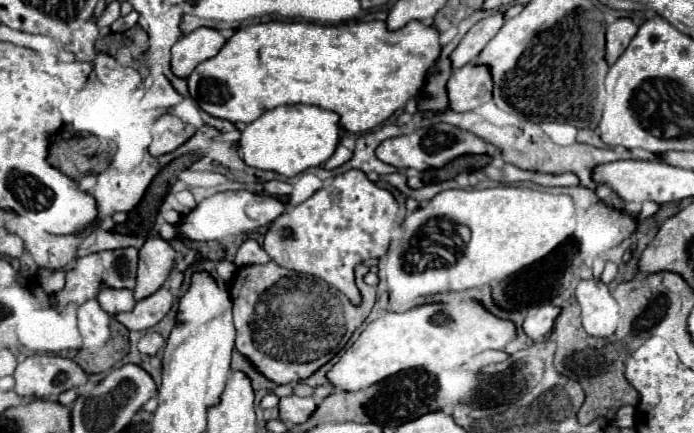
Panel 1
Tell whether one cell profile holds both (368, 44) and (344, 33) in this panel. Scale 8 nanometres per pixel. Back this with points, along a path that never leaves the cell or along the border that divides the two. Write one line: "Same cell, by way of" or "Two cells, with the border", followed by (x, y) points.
Same cell, by way of (349, 40)

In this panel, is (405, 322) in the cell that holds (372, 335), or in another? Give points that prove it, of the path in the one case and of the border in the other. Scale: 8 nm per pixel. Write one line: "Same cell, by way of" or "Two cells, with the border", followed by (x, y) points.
Same cell, by way of (388, 332)

